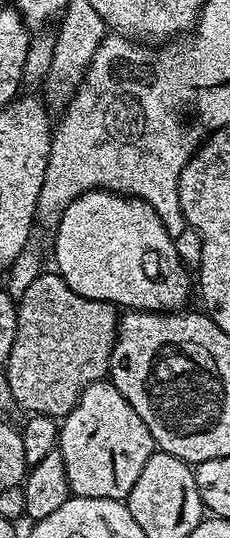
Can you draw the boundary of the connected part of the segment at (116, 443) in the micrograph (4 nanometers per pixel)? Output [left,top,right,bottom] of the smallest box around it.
[58,381,154,501]

